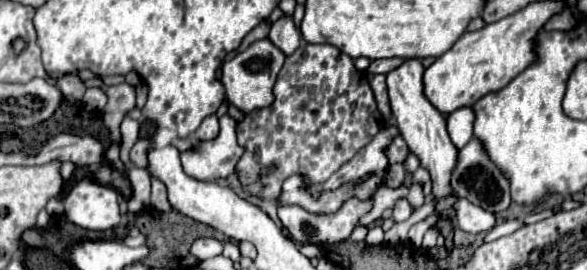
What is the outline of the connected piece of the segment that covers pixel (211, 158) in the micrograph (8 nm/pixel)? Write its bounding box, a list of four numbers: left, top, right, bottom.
[182,114,242,182]

